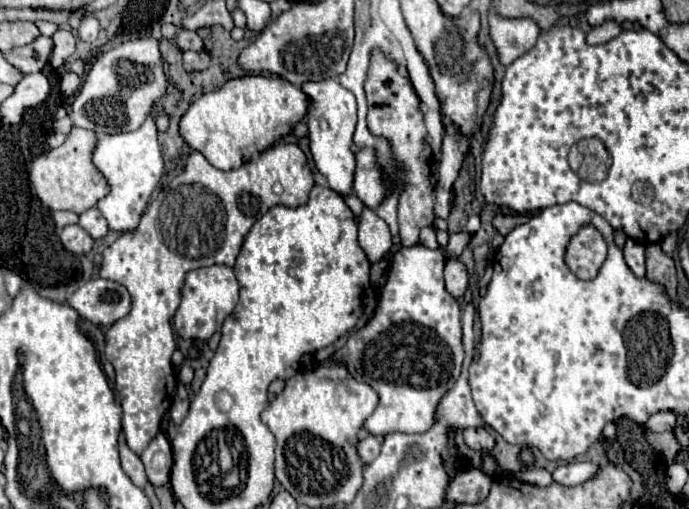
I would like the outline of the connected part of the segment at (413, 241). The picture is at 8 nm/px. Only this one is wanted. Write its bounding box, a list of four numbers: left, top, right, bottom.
[365,51,435,247]

